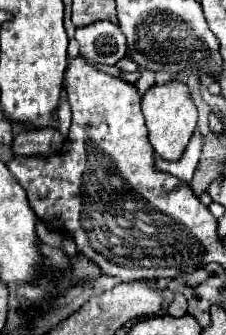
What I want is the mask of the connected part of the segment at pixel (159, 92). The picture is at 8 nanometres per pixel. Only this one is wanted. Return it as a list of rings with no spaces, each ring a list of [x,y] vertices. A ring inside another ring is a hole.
[[[171,81],[161,87],[155,85],[145,93],[141,107],[149,129],[149,143],[153,145],[157,157],[165,161],[179,161],[197,125],[197,109],[191,101],[187,85],[183,85],[181,81]]]

